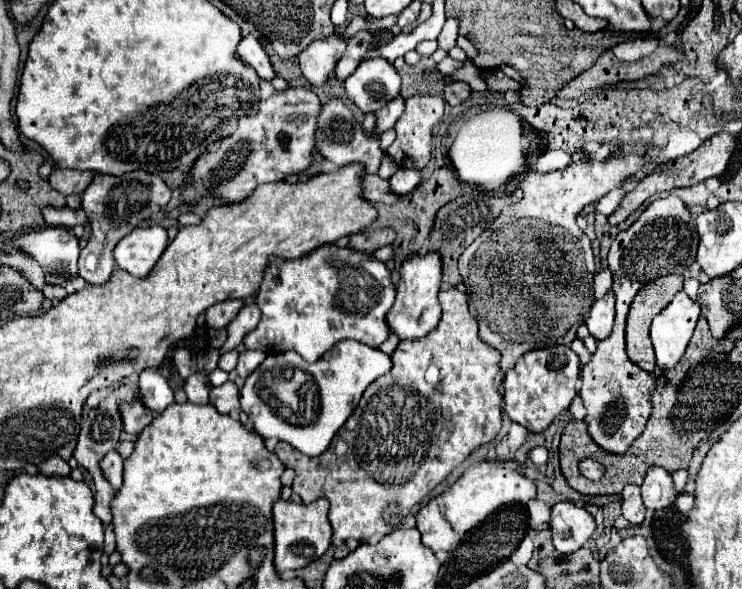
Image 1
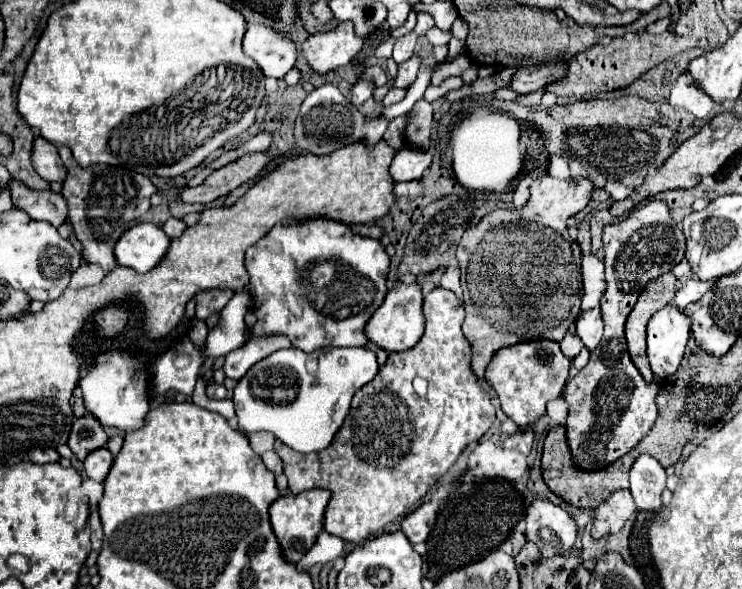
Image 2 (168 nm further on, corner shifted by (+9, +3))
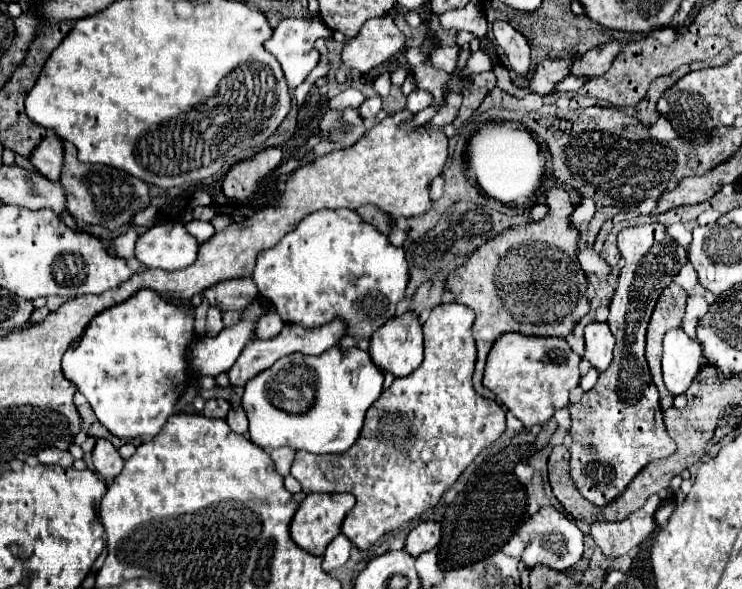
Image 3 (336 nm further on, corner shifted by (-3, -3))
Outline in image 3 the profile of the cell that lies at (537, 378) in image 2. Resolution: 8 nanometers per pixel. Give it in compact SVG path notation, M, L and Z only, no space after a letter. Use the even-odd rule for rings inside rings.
M506 332L492 346L486 370L484 388L492 390L496 398L518 418L526 428L548 422L556 410L568 406L570 390L580 382L580 356L558 336L526 336Z

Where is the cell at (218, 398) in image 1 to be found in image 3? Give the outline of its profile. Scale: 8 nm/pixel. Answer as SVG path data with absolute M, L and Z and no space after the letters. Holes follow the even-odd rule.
M212 398L212 400L208 400L206 402L206 406L204 406L204 416L208 416L208 418L226 418L226 414L228 414L228 410L230 410L230 402L228 400L222 400L222 398Z

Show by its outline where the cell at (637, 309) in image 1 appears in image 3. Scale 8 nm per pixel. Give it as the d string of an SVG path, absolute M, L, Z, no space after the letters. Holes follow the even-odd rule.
M678 286L678 290L664 290L662 296L656 302L654 314L648 324L648 342L646 342L646 360L654 378L654 384L660 392L660 408L668 410L672 406L672 394L668 394L664 382L662 382L662 338L668 330L678 328L684 318L684 306L686 306L686 292Z

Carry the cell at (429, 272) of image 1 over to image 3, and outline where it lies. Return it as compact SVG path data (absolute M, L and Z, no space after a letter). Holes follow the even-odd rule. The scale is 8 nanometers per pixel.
M406 312L402 318L392 318L376 334L370 338L370 358L376 362L376 366L382 372L390 372L396 378L404 378L412 374L420 364L424 356L424 336L422 336L422 326L418 322L418 316L414 312Z

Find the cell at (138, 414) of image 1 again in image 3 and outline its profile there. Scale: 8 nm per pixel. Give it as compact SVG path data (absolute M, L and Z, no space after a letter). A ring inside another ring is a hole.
M138 290L126 302L106 308L104 312L92 318L78 346L70 348L62 356L62 374L66 380L70 380L78 388L78 392L86 396L96 418L106 430L110 430L114 436L122 440L128 440L128 438L150 440L156 434L160 434L168 416L176 414L178 398L188 386L194 386L194 388L214 386L214 378L208 378L208 376L192 378L192 372L186 360L186 350L194 338L196 338L194 310L184 310L182 306L170 300L164 300L154 290Z

